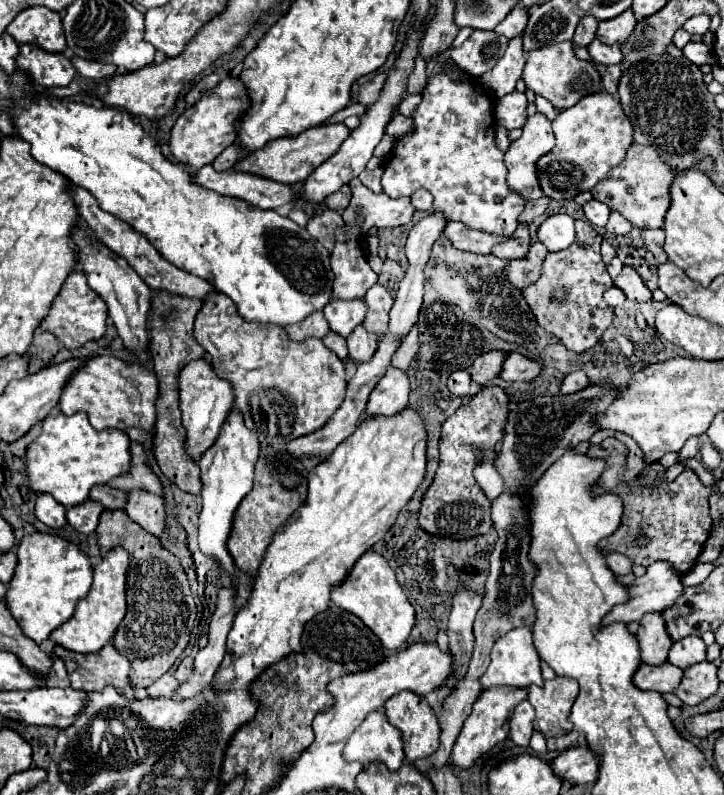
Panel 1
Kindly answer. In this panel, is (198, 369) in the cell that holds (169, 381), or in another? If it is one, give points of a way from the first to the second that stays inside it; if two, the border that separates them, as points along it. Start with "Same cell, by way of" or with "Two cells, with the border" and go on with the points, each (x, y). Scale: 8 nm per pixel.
Two cells, with the border (194, 457), (187, 450), (187, 431), (182, 423), (180, 407), (179, 376), (181, 370), (189, 362), (207, 356)

